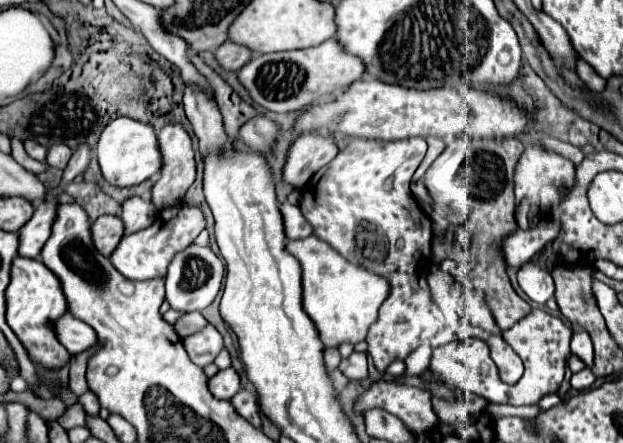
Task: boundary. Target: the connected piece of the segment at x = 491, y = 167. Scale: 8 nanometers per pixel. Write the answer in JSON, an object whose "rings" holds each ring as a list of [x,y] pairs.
{"rings":[[[458,136],[446,144],[444,152],[430,164],[422,182],[432,196],[434,214],[444,216],[450,224],[464,224],[476,236],[476,246],[470,254],[470,280],[476,290],[482,292],[496,324],[508,330],[524,314],[530,312],[530,304],[524,302],[512,288],[506,276],[506,264],[500,262],[496,242],[516,230],[516,202],[514,202],[514,166],[522,156],[524,144],[516,138],[508,140],[470,140]]]}

